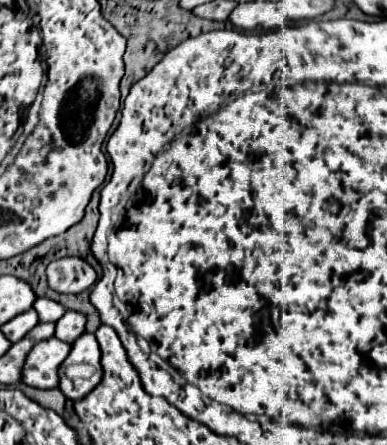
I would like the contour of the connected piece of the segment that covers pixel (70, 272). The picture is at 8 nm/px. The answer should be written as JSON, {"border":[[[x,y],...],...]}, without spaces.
{"border":[[[62,257],[48,265],[48,285],[58,293],[82,293],[90,289],[98,273],[82,257]]]}

